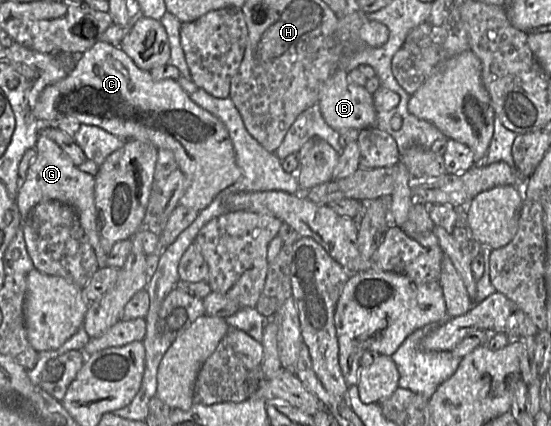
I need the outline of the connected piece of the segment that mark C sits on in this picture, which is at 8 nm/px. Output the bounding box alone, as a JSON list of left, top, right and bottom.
[34,39,241,212]

